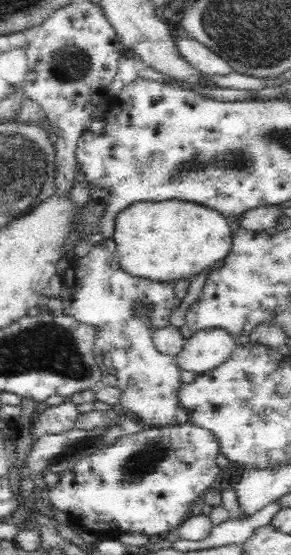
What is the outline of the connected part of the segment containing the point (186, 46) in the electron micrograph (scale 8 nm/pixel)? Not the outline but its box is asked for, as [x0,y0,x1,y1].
[176,31,233,78]

